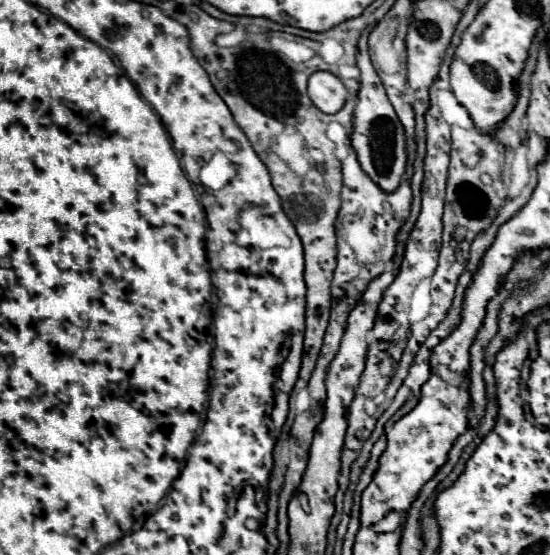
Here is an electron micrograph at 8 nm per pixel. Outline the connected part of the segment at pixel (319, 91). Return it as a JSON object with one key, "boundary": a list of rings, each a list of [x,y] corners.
{"boundary":[[[317,71],[309,77],[309,97],[323,113],[337,113],[347,97],[345,85],[327,71]]]}

